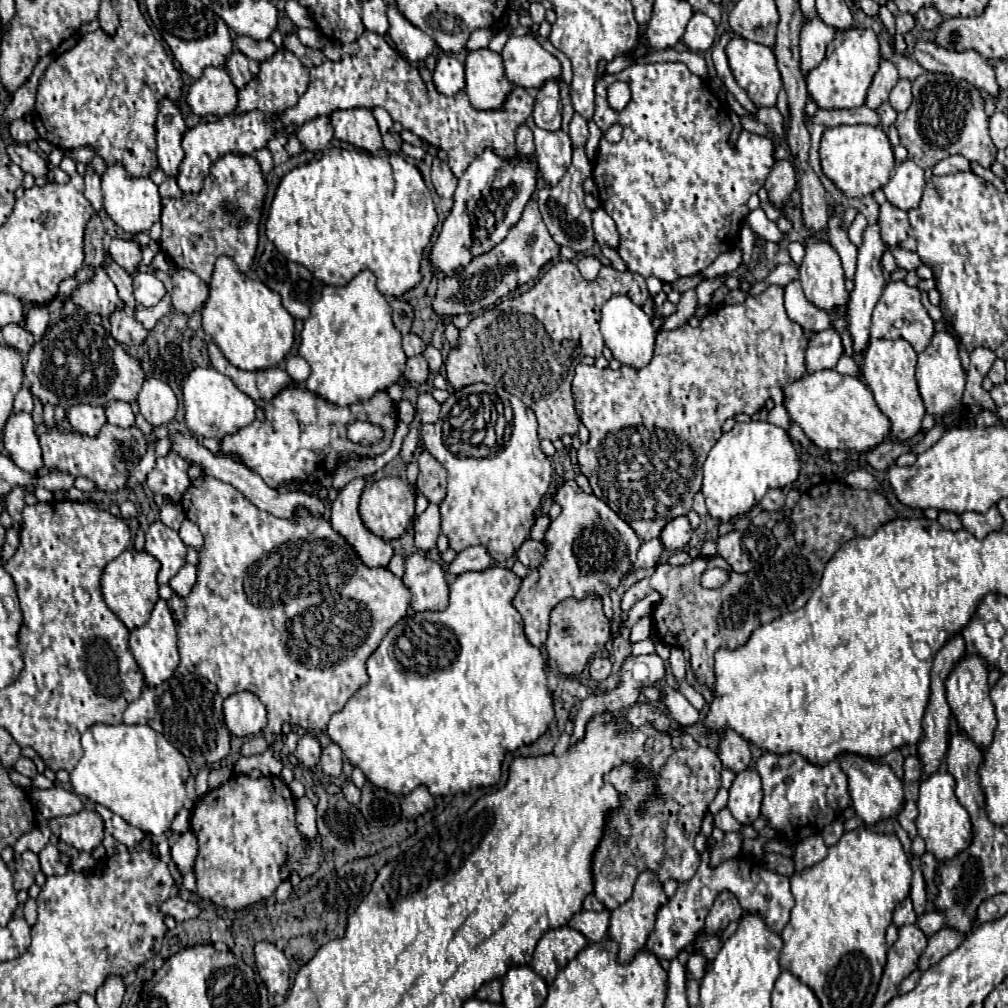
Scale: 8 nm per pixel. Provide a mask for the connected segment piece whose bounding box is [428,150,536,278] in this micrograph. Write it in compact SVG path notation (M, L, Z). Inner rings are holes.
M484 150L458 180L454 192L454 208L444 220L442 232L428 256L434 274L456 278L472 258L490 252L502 242L508 230L520 220L526 202L536 190L536 164L528 164L522 156L518 160L502 160L492 150Z

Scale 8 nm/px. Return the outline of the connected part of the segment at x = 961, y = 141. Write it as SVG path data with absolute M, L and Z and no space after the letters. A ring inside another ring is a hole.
M924 72L912 82L912 104L906 112L898 114L896 130L900 142L908 150L908 158L922 170L932 168L936 162L952 154L960 154L984 168L990 168L996 160L996 146L988 134L988 116L984 114L984 98L980 96L980 90L950 74Z

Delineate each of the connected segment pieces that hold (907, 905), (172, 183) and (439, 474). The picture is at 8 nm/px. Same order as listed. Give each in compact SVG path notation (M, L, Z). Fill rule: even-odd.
M906 898L904 902L900 902L898 906L896 906L896 910L894 910L894 924L900 928L900 926L904 926L904 924L916 924L916 920L918 920L918 916L916 916L916 912L912 910L912 900L910 898Z
M166 178L162 184L160 184L160 194L162 196L170 196L170 198L182 198L184 192L180 190L178 182L174 178Z
M426 450L420 454L418 464L420 464L420 474L416 480L416 488L432 504L440 504L444 500L444 494L446 494L446 470Z

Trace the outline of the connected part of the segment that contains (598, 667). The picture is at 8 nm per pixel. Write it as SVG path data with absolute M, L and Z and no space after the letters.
M604 656L594 658L592 664L590 664L590 676L592 676L596 682L606 680L608 674L610 674L610 670L612 670L612 662L610 662L608 658L604 658Z

